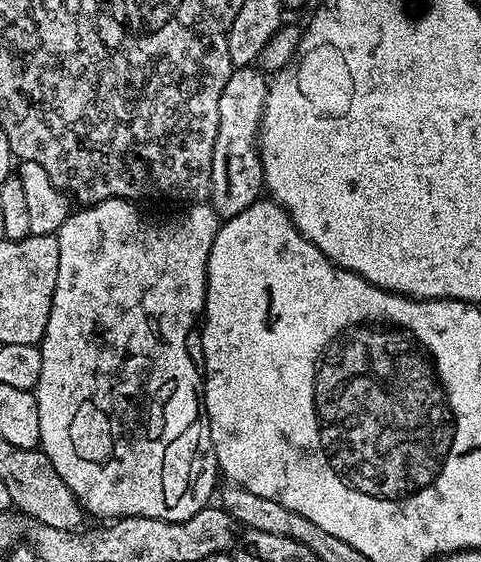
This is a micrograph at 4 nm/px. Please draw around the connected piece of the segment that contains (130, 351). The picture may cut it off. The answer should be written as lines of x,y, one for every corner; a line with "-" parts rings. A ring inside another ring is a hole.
108,198
102,202
82,205
74,209
69,219
56,232
59,244
59,276
55,276
55,292
51,300
51,316
47,320
45,335
40,340
43,356
43,372
35,387
39,404
40,450
55,464
55,472
63,476
63,484
81,502
81,509
99,518
116,520
127,517
153,517
163,521
185,521
200,509
210,505
218,489
219,467
216,458
206,457
206,462
165,462
169,446
173,446
199,418
199,366
187,356
186,337
189,330
198,325
205,309
205,285
207,284
207,260
211,256
213,241
222,219
217,217
209,202
190,205
178,218
170,222
152,222
141,215
136,201
128,198

